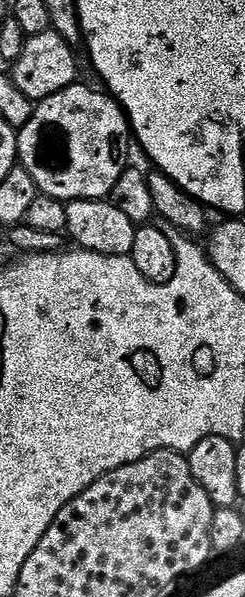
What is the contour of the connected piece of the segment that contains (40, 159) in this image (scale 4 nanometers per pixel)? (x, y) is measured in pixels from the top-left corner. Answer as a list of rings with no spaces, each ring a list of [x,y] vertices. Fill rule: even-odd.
[[[82,82],[70,84],[65,90],[36,103],[33,118],[29,118],[27,125],[18,129],[17,160],[22,168],[33,174],[33,182],[37,182],[42,195],[64,202],[105,200],[110,197],[113,186],[117,186],[117,178],[121,178],[123,171],[129,167],[128,161],[123,159],[127,156],[127,147],[133,144],[124,117],[118,111],[115,113],[114,108],[117,108],[116,101],[106,91],[94,92]]]

